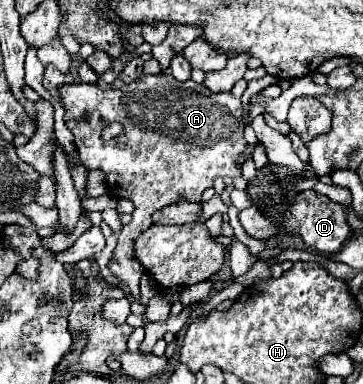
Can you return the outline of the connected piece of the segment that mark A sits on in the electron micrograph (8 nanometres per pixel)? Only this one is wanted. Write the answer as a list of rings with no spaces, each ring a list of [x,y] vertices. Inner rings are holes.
[[[170,73],[160,75],[142,75],[138,81],[124,85],[122,89],[100,89],[96,83],[76,83],[76,85],[62,85],[60,97],[66,109],[66,125],[74,133],[74,145],[78,147],[80,161],[88,169],[102,169],[106,173],[108,193],[114,197],[126,197],[134,203],[136,211],[132,215],[132,221],[124,225],[118,245],[112,251],[112,259],[108,263],[108,269],[114,277],[124,281],[130,289],[130,293],[138,299],[138,283],[144,273],[142,265],[134,257],[132,243],[134,239],[150,227],[150,215],[166,205],[172,205],[180,199],[180,195],[186,201],[200,201],[204,189],[214,185],[214,179],[218,177],[240,177],[242,167],[238,165],[238,157],[248,149],[248,143],[244,141],[244,123],[242,123],[242,105],[240,99],[236,99],[232,93],[210,93],[210,89],[204,87],[204,83],[196,81],[174,81]],[[80,115],[88,115],[88,123],[74,125],[74,119]],[[102,119],[120,121],[124,125],[124,131],[120,137],[102,141]]]

